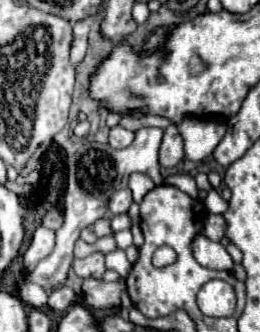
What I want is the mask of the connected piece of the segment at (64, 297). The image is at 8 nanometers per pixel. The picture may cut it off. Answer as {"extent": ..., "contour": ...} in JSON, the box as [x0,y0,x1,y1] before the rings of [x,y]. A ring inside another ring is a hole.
{"extent":[47,285,75,313],"contour":[[[61,285],[61,287],[55,287],[51,291],[47,305],[49,305],[49,309],[63,313],[73,303],[73,299],[75,299],[75,291],[71,287],[67,287],[67,285]]]}

